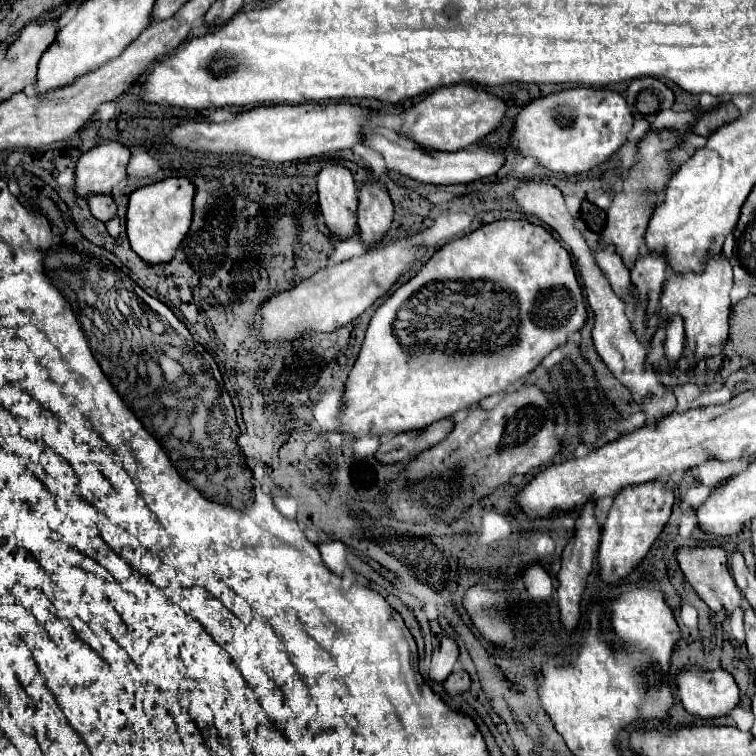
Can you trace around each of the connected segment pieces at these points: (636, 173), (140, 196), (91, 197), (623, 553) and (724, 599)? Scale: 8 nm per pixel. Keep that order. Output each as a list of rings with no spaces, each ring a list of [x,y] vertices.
[[[652,130],[642,138],[640,148],[638,148],[640,160],[636,162],[628,180],[624,182],[624,196],[614,196],[612,206],[608,208],[608,220],[606,220],[604,232],[600,234],[600,242],[614,244],[616,250],[624,254],[622,258],[624,262],[628,262],[628,266],[632,266],[632,262],[638,258],[638,248],[642,244],[642,238],[644,238],[644,232],[652,214],[654,198],[666,186],[666,176],[668,176],[666,152],[674,144],[678,144],[678,136],[680,132],[674,132],[674,130]]]
[[[166,178],[132,192],[130,208],[126,212],[126,232],[132,250],[150,264],[170,262],[180,240],[186,236],[194,214],[196,186],[188,178]]]
[[[88,194],[86,200],[88,200],[92,216],[102,222],[108,222],[116,214],[116,204],[110,194]]]
[[[646,482],[644,486],[628,486],[614,496],[600,540],[600,576],[606,582],[616,582],[626,576],[650,550],[662,528],[666,526],[674,504],[674,490],[660,482]]]
[[[696,546],[696,548],[680,548],[678,554],[678,564],[686,576],[686,580],[692,584],[692,588],[698,592],[698,596],[714,610],[714,612],[720,612],[724,610],[728,616],[740,606],[740,590],[734,582],[734,578],[730,576],[730,570],[728,570],[728,558],[726,558],[726,552],[724,548],[720,546]]]

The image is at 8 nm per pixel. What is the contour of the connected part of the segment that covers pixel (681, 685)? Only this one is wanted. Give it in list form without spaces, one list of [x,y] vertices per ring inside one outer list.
[[[722,668],[682,670],[676,678],[676,686],[684,708],[700,718],[726,716],[740,702],[740,688],[734,676]]]

